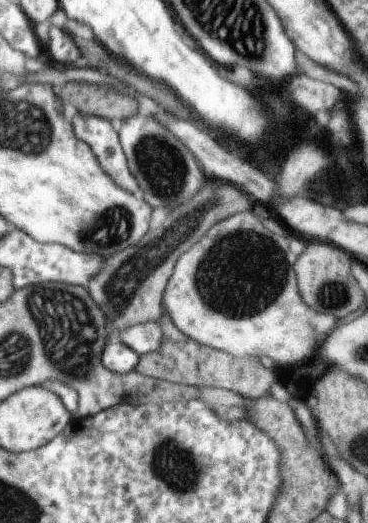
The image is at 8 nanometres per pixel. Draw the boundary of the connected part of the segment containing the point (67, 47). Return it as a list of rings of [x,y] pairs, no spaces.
[[[52,26],[49,30],[48,52],[42,50],[44,55],[57,64],[72,64],[73,66],[82,64],[83,58],[80,49],[74,44],[70,30],[66,30],[62,26]]]

